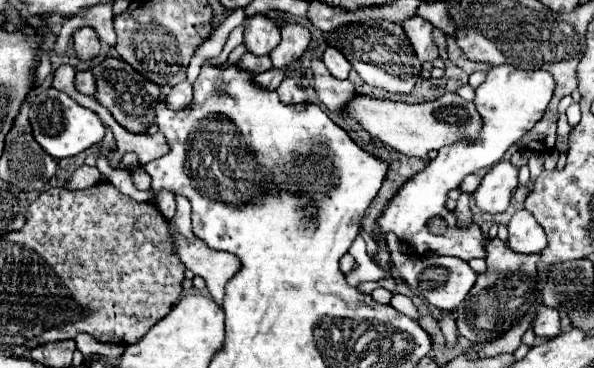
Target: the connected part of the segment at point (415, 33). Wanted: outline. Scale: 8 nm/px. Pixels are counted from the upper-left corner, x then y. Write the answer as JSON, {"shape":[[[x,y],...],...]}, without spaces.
{"shape":[[[414,16],[406,22],[402,22],[414,50],[416,50],[416,56],[422,60],[422,62],[434,62],[436,58],[440,58],[440,50],[438,50],[438,44],[434,42],[434,36],[432,36],[432,30],[434,26],[420,18],[420,16]]]}

